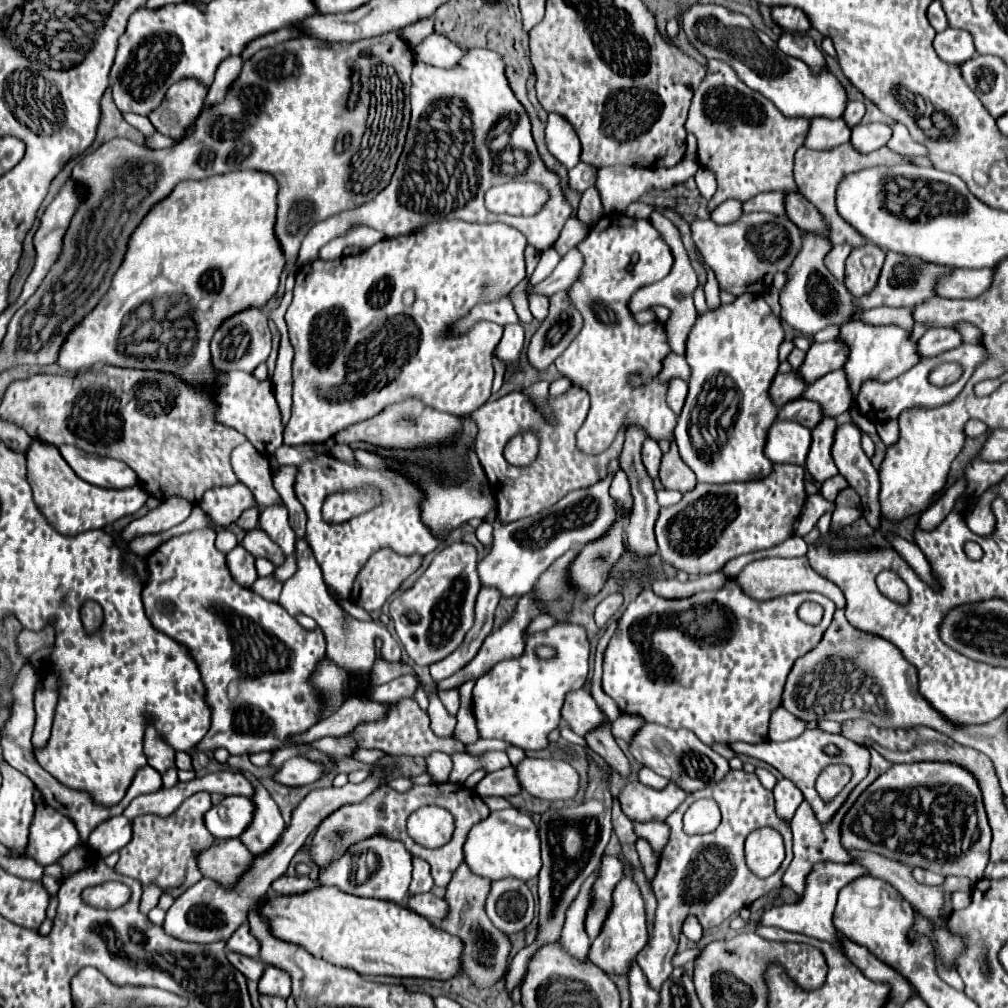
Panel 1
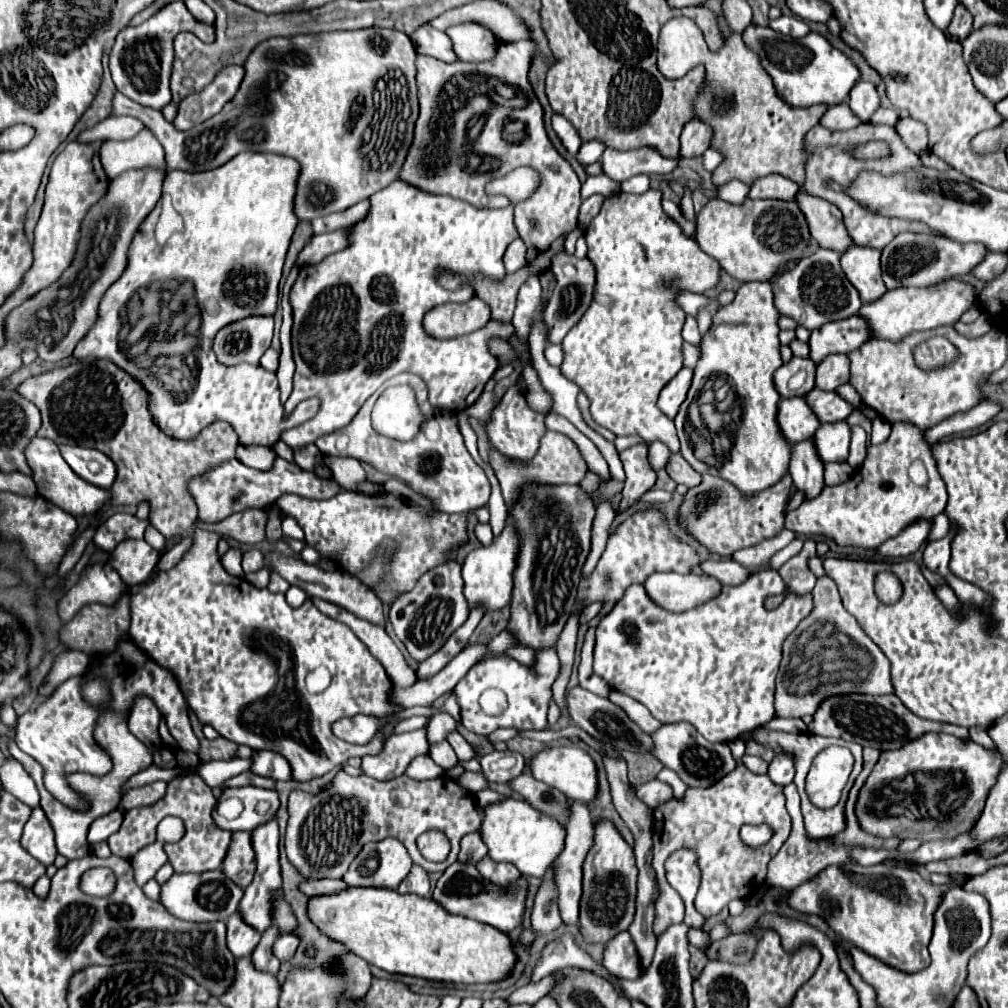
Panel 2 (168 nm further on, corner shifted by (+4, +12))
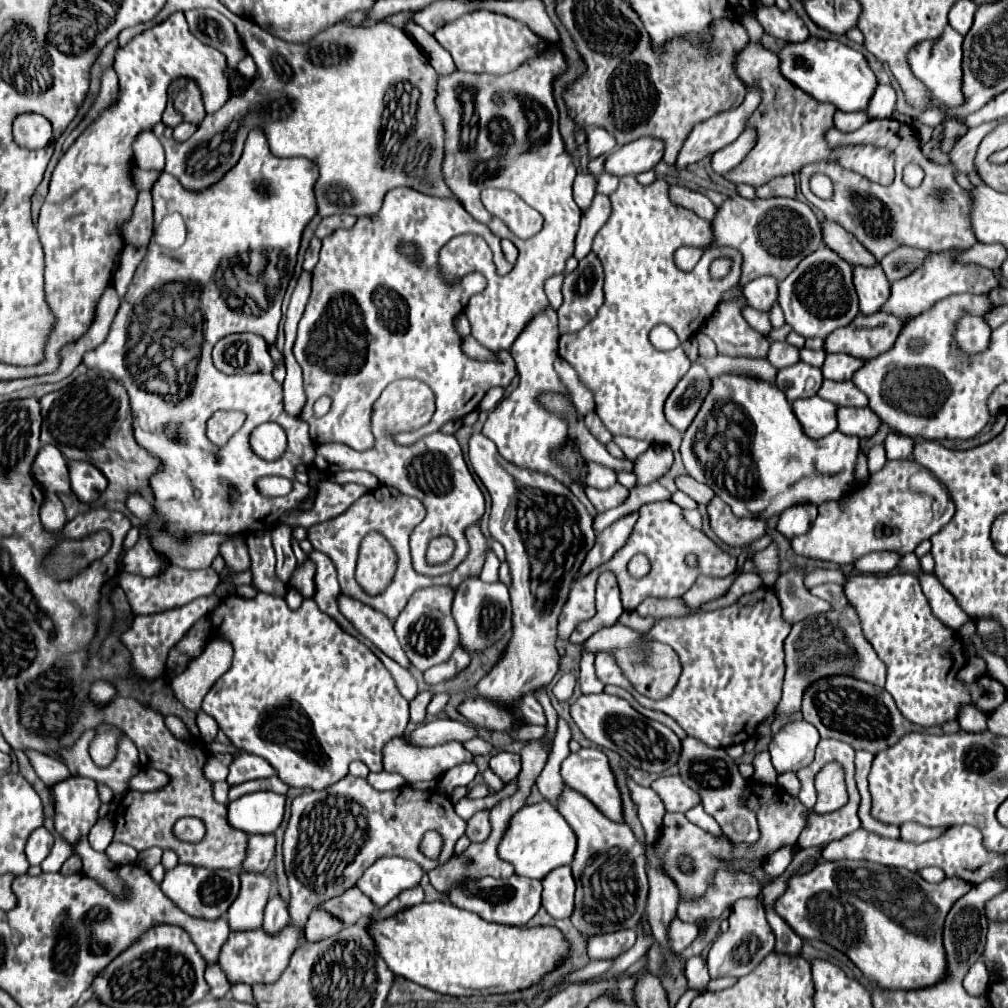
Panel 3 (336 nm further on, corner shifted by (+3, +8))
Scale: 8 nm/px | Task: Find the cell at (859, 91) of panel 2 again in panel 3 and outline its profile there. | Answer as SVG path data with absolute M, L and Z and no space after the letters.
M879 84L871 102L869 102L867 116L869 118L891 118L895 112L895 102L897 102L895 90L891 86Z

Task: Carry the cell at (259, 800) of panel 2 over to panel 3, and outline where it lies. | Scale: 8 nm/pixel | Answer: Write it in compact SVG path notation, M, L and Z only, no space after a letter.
M253 792L229 802L229 824L247 834L273 834L285 814L285 796Z

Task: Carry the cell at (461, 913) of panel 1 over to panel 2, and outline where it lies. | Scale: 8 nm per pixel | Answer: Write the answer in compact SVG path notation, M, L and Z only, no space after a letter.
M478 832L466 834L460 842L460 854L458 854L458 862L470 862L472 866L476 866L484 856L486 856L488 848L482 842Z

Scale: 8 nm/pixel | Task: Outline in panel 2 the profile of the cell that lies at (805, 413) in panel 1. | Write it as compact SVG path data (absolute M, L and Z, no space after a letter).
M814 388L810 390L810 394L804 394L804 398L820 422L838 422L852 412L852 406L844 402L836 392Z

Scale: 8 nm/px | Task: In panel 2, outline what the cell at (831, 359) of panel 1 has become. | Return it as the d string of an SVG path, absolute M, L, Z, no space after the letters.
M860 316L820 326L810 336L810 360L820 364L830 354L850 354L870 338L870 330Z

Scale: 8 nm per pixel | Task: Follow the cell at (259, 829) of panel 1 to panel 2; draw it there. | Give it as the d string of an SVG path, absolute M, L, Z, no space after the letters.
M274 818L274 822L266 822L266 826L258 826L258 830L250 832L254 838L254 852L256 852L256 860L258 860L258 870L254 876L254 882L246 888L244 898L240 902L240 910L242 910L242 918L246 918L246 922L250 922L250 926L254 926L254 930L258 930L262 934L262 930L266 930L266 926L272 926L272 894L274 890L280 890L282 878L280 878L280 864L278 864L278 842L280 842L280 830L278 830L278 822Z

